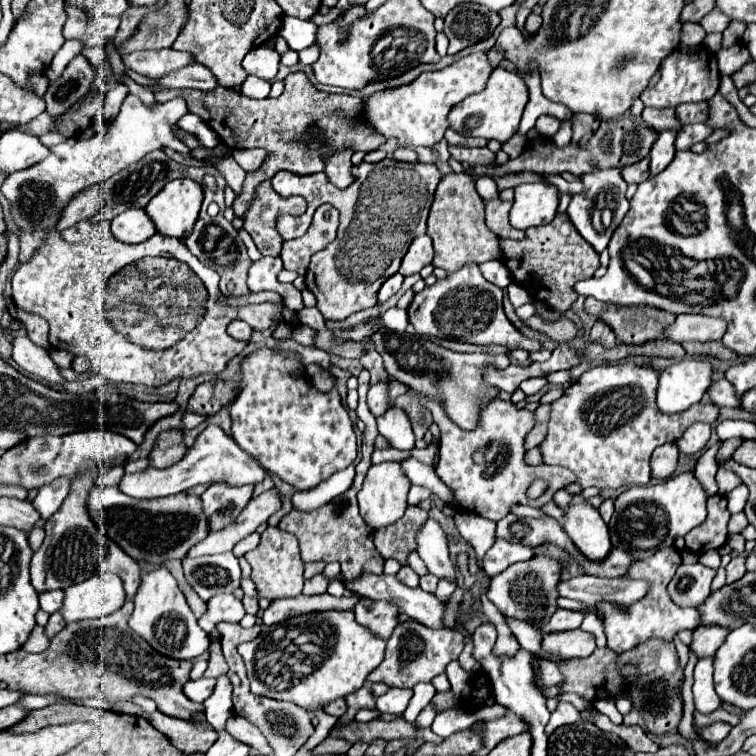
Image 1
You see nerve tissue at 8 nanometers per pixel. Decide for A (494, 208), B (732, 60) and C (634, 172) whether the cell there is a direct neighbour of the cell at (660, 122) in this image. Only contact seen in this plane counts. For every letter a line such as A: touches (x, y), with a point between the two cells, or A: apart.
A: apart
B: apart
C: apart

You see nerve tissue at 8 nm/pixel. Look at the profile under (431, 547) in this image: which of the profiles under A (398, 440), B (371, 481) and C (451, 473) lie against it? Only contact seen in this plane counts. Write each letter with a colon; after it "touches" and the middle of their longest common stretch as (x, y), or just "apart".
A: apart
B: apart
C: apart

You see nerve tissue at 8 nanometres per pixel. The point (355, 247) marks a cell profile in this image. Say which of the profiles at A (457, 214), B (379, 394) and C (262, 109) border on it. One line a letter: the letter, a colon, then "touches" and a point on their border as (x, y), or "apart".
A: touches (430, 205)
B: apart
C: touches (295, 173)

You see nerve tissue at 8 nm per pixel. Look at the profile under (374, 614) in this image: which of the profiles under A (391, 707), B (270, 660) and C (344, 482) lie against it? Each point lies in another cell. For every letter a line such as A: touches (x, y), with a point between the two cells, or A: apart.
A: apart
B: touches (367, 628)
C: apart

